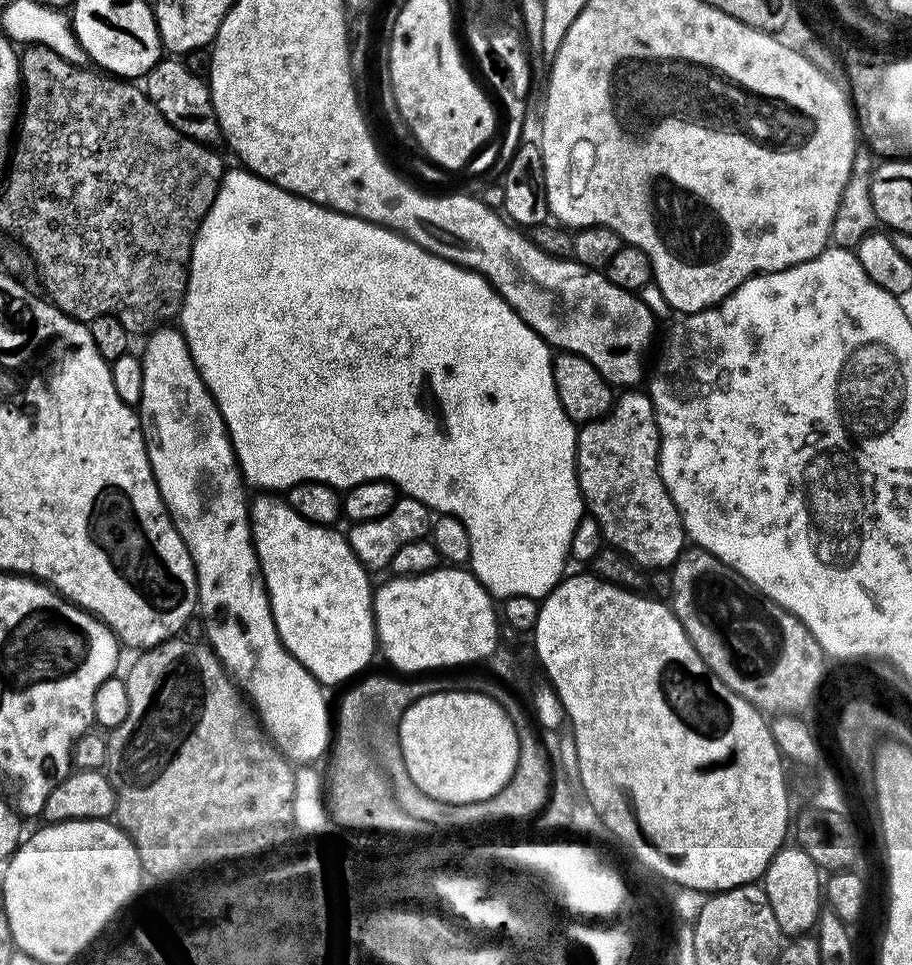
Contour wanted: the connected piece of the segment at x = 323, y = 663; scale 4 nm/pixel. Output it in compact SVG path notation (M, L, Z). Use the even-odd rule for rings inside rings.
M260 494L249 505L249 520L251 522L252 544L255 546L256 557L259 558L260 572L263 574L264 585L267 587L268 600L271 602L271 612L274 618L275 628L278 630L279 638L283 646L322 686L330 688L346 680L351 681L358 672L363 673L370 662L373 654L376 654L378 641L376 638L376 622L373 618L372 597L374 586L370 584L371 575L367 568L361 563L353 548L349 545L347 537L336 532L337 529L320 526L306 521L281 497L274 494Z

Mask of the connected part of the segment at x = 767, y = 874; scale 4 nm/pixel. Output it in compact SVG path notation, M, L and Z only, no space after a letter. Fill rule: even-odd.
M798 846L781 848L764 871L762 887L766 898L770 898L774 918L778 918L778 926L785 937L799 938L817 927L822 916L822 872L812 861L810 854L806 854Z

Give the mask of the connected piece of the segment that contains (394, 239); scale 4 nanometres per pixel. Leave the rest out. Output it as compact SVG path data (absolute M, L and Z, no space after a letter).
M229 167L225 171L224 181L220 183L218 194L214 198L210 210L205 214L196 235L196 241L192 247L192 261L188 267L188 289L184 291L184 305L180 307L178 325L180 324L181 330L184 331L184 340L188 343L185 344L186 351L190 354L202 382L207 386L208 392L214 398L214 402L222 414L224 425L228 431L228 441L232 444L232 452L240 466L240 474L245 485L252 487L253 484L254 487L260 488L256 490L278 490L274 488L287 490L296 484L312 481L326 484L335 490L347 490L353 488L355 484L361 484L367 480L388 480L395 484L405 497L417 499L433 513L457 519L466 528L470 542L467 563L470 565L472 575L487 590L489 596L493 598L525 596L526 598L534 598L538 602L549 596L556 589L556 585L565 579L564 567L570 564L568 555L570 542L574 538L574 530L578 530L578 522L586 515L584 495L580 493L580 479L576 476L576 433L578 428L572 423L566 410L562 410L562 402L556 393L552 374L553 349L518 313L509 307L484 276L480 276L477 272L469 272L468 269L462 268L458 264L451 264L449 260L443 260L430 254L413 240L408 240L390 228L383 228L380 224L371 224L368 220L357 216L348 216L344 212L334 212L331 208L323 208L321 204L303 200L301 196L287 192L285 188L279 188L278 185L263 180L261 176L255 176L253 172L249 172L243 167L235 167Z

